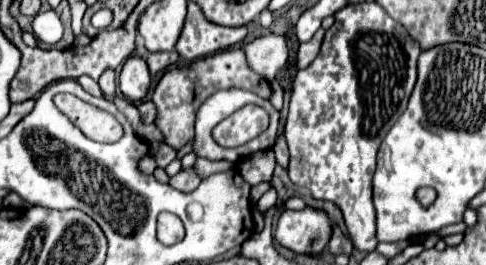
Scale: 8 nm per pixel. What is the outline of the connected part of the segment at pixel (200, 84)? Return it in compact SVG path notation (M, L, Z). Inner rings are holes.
M242 48L222 50L222 52L216 52L214 56L200 58L190 64L166 70L152 94L152 102L158 108L156 126L162 130L164 142L180 150L194 136L194 116L202 106L202 102L210 94L222 88L242 88L264 98L270 96L270 84L262 76L256 76L252 70L248 70Z

